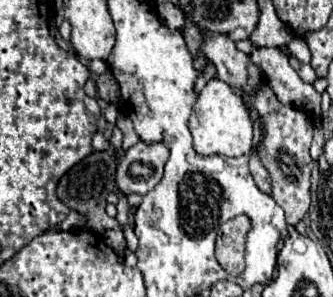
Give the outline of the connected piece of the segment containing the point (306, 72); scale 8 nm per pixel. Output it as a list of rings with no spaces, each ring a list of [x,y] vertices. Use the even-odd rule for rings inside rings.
[[[290,57],[290,65],[296,69],[296,73],[300,75],[300,79],[304,83],[314,83],[316,81],[316,73],[308,63],[300,63],[296,57]]]

